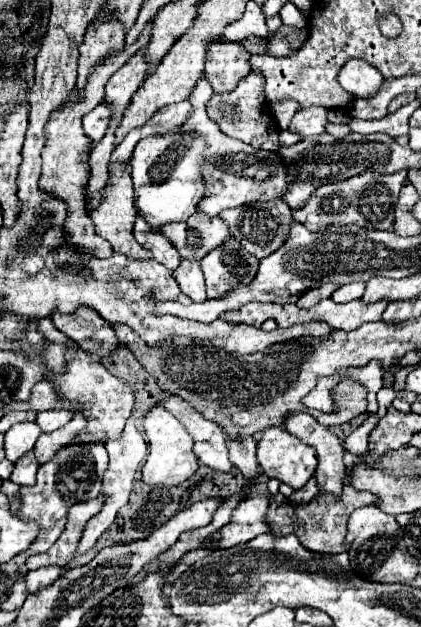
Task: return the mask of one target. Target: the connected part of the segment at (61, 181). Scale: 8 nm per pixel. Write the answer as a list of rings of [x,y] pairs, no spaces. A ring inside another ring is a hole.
[[[147,24],[147,28],[143,28],[143,36],[139,36],[139,40],[135,42],[135,48],[123,48],[123,50],[115,52],[115,56],[111,56],[111,60],[103,60],[103,64],[99,64],[99,68],[95,68],[95,72],[91,72],[91,80],[87,80],[87,92],[85,92],[83,100],[79,100],[79,92],[73,92],[71,100],[67,100],[67,104],[63,108],[59,108],[59,112],[53,112],[51,120],[47,122],[47,132],[45,132],[47,144],[43,146],[43,152],[41,152],[43,168],[41,168],[39,188],[43,188],[43,192],[47,192],[47,196],[59,196],[59,200],[63,200],[67,204],[67,238],[71,240],[71,244],[75,244],[75,248],[79,248],[79,252],[87,252],[87,256],[107,258],[113,254],[113,248],[111,248],[111,244],[107,244],[107,240],[103,240],[101,236],[95,234],[95,226],[85,208],[83,188],[87,186],[87,176],[89,176],[85,160],[89,158],[91,140],[87,140],[87,134],[83,132],[81,118],[83,118],[83,114],[91,112],[95,106],[99,106],[103,102],[103,96],[105,96],[103,88],[105,88],[107,80],[137,50],[147,46],[147,40],[151,38],[151,28],[153,28],[153,24]]]

